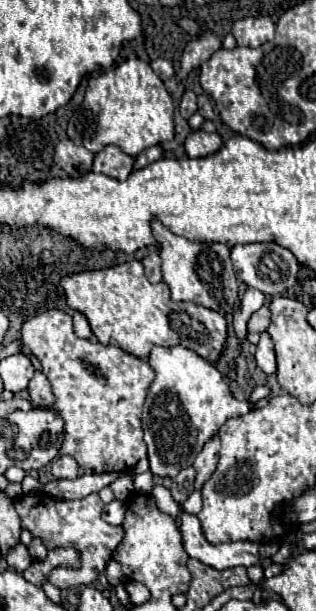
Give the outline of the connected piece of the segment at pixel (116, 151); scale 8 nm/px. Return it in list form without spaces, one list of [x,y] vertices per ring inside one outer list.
[[[107,146],[99,154],[95,154],[93,172],[105,174],[105,176],[115,178],[115,180],[125,180],[131,174],[133,164],[135,164],[135,158],[133,156],[125,154],[117,146]]]

